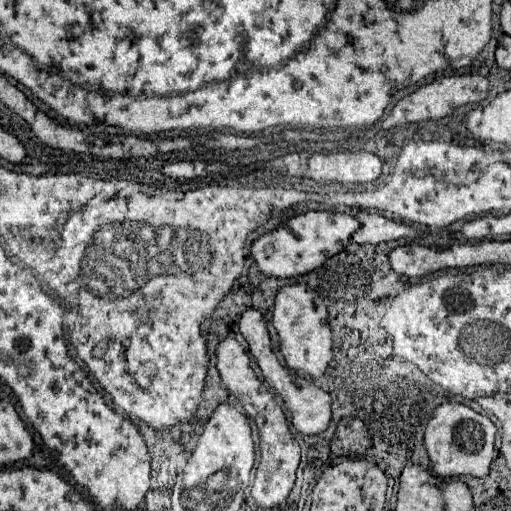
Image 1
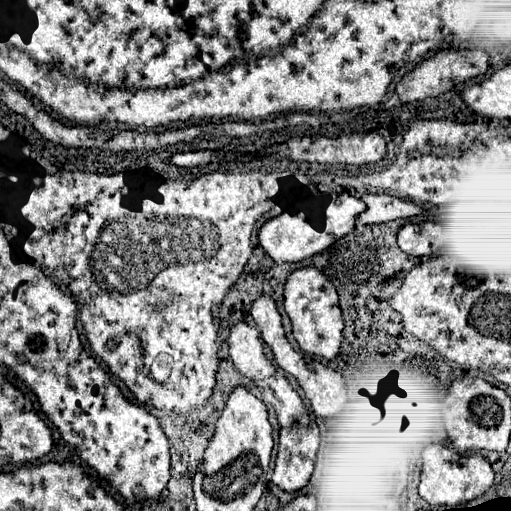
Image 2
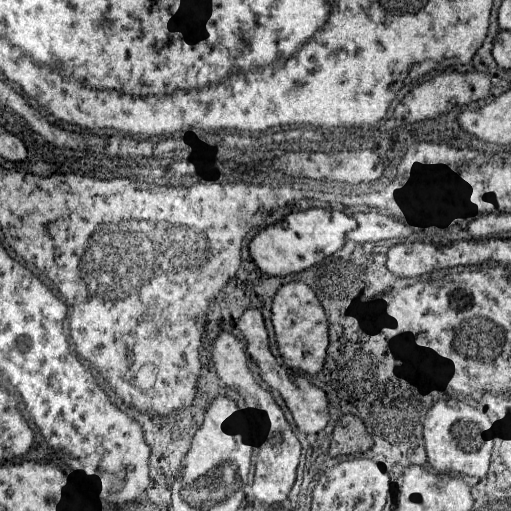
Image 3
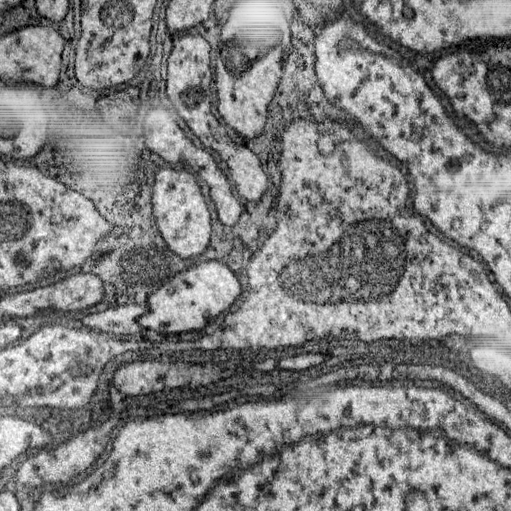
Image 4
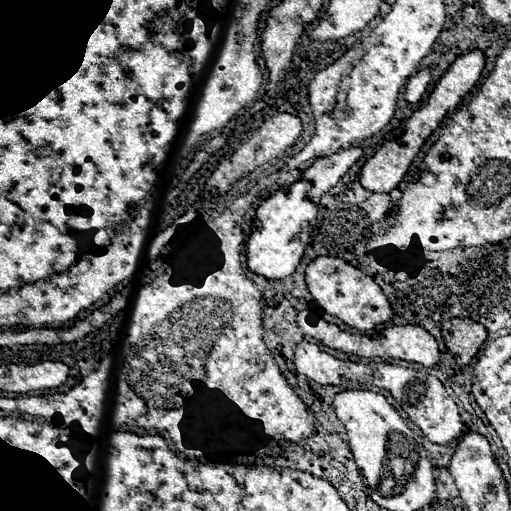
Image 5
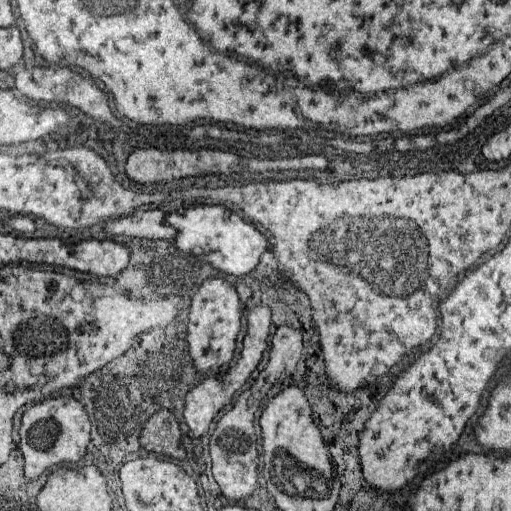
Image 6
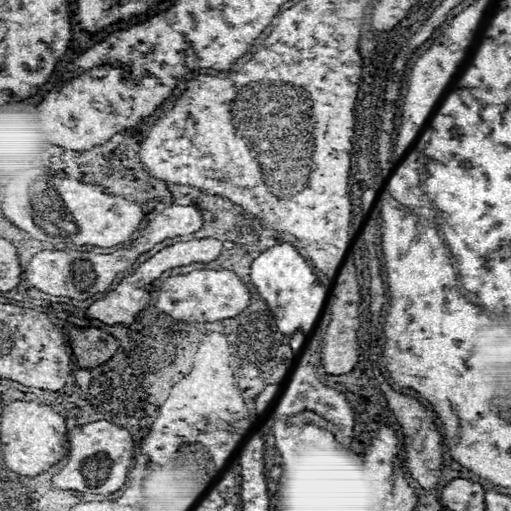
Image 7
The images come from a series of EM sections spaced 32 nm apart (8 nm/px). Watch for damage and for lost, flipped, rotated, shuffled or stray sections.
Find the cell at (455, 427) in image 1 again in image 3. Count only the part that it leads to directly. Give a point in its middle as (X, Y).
(459, 439)

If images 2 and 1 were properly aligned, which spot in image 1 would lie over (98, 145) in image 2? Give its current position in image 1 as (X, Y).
(94, 150)

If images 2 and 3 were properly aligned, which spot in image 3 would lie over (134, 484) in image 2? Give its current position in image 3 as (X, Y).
(113, 490)

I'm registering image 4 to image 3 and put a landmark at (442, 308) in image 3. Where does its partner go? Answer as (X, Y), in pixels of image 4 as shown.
(40, 246)

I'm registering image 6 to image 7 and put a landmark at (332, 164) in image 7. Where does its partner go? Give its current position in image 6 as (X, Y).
(347, 196)

